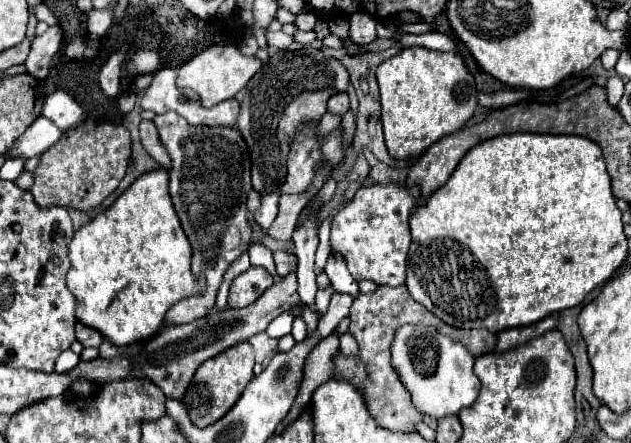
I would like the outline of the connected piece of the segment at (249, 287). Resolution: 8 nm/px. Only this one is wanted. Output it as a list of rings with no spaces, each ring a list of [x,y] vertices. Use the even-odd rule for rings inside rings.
[[[249,267],[245,273],[237,275],[229,289],[229,307],[247,307],[257,301],[271,285],[273,275],[263,267]]]

